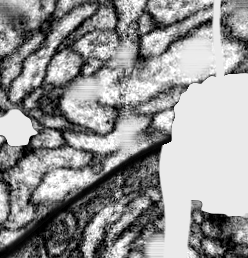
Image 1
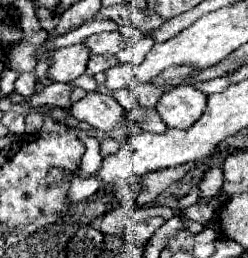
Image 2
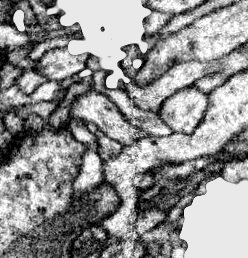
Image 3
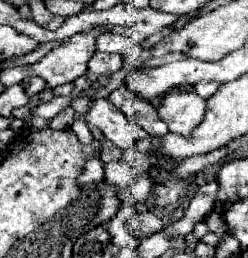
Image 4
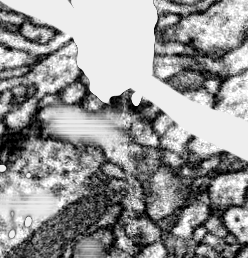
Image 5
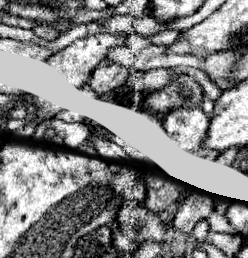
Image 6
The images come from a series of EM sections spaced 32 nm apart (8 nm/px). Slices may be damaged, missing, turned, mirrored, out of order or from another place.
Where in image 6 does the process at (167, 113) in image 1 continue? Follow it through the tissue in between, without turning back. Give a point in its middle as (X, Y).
(186, 128)

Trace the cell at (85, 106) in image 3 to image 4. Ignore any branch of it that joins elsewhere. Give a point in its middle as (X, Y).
(102, 114)

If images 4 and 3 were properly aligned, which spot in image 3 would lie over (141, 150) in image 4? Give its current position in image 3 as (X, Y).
(144, 149)

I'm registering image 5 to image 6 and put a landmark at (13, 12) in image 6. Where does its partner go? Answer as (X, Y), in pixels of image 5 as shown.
(4, 17)

